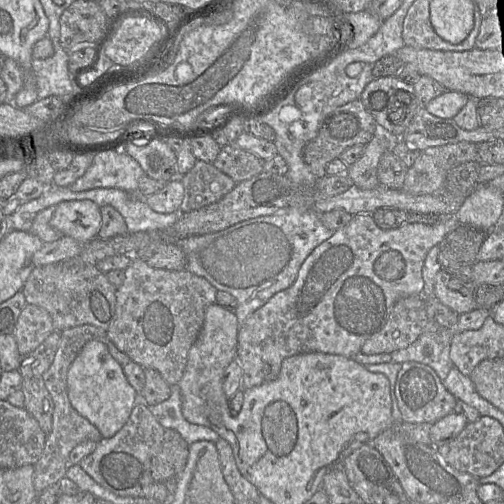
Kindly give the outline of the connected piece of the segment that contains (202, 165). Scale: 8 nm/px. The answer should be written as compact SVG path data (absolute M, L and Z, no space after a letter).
M197 160L194 167L181 177L184 198L180 213L211 205L233 190L236 182L213 163Z

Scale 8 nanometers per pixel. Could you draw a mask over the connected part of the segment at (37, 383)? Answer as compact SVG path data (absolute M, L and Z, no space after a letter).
M23 377L20 389L24 394L24 408L37 420L45 434L50 433L54 403L42 377Z

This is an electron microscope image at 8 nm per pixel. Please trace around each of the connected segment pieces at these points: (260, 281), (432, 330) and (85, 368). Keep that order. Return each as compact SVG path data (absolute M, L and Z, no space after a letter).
M310 204L292 205L274 214L248 219L218 232L181 238L176 243L186 255L186 270L204 277L217 290L228 292L237 299L234 313L241 325L273 295L290 287L305 259L318 245L333 235L335 231L321 222L320 214Z
M429 320L425 332L414 343L391 353L392 362L368 364L365 367L370 372L384 374L390 382L392 394L395 392L398 372L404 362L414 361L431 367L443 382L454 367L454 363L450 358L450 344L440 342L437 333L439 328L445 327L436 324L434 320Z
M95 339L82 347L70 365L67 393L74 409L88 419L104 438L114 436L124 426L134 405L141 399L128 382L123 366L111 356L105 343Z

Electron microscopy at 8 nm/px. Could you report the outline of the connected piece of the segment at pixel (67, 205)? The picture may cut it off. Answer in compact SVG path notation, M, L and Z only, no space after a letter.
M89 199L62 201L56 205L50 225L63 236L88 243L98 236L100 207Z

